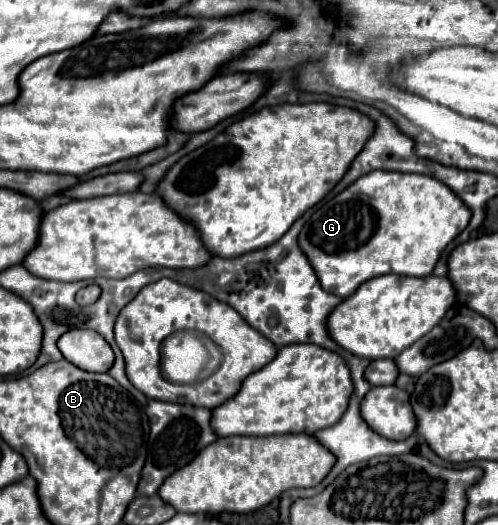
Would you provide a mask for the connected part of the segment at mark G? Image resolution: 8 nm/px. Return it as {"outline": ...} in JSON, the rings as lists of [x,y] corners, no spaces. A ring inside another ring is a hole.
{"outline":[[[373,170],[357,178],[335,198],[323,202],[323,206],[311,214],[299,234],[299,248],[309,258],[323,290],[347,298],[359,288],[359,284],[389,272],[403,276],[429,276],[443,248],[465,230],[469,218],[469,208],[433,176]]]}

